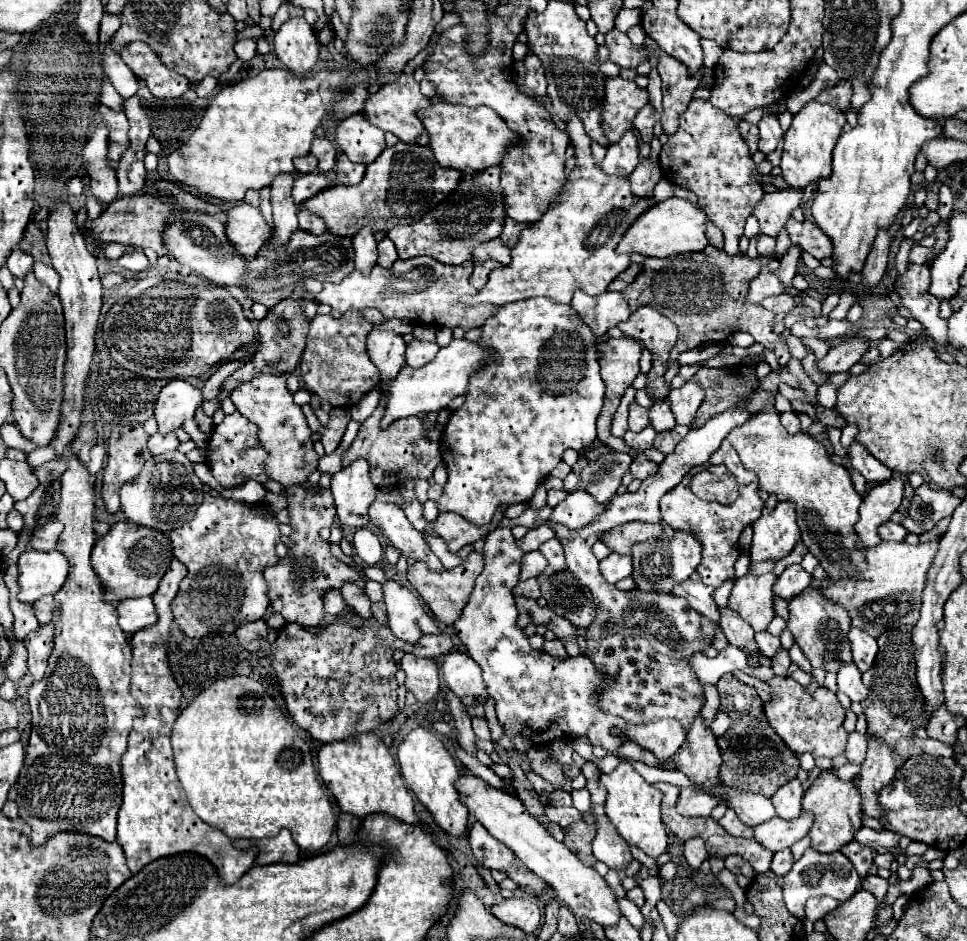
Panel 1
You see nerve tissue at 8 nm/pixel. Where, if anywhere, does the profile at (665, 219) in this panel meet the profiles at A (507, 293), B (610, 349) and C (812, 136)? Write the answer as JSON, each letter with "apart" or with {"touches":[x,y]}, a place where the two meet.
{"A":{"touches":[628,228]},"B":"apart","C":"apart"}

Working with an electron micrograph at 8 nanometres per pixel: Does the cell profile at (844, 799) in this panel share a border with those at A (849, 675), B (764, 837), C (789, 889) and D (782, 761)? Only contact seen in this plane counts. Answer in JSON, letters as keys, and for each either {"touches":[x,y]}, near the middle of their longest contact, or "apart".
{"A":"apart","B":{"touches":[811,818]},"C":{"touches":[824,852]},"D":"apart"}

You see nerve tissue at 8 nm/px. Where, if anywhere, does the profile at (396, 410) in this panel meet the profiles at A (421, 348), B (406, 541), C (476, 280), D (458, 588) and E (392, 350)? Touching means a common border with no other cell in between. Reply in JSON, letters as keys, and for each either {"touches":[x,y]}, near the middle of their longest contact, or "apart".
{"A":{"touches":[425,363]},"B":"apart","C":"apart","D":"apart","E":{"touches":[392,379]}}

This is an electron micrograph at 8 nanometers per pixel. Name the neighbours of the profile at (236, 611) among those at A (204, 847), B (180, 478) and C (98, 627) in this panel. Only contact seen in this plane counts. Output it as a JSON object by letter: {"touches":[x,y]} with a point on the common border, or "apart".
{"A":{"touches":[178,586]},"B":{"touches":[191,519]},"C":"apart"}

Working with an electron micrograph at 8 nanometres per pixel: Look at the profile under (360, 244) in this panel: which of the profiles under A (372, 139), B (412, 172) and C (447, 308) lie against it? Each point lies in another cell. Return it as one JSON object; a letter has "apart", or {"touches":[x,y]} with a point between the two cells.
{"A":"apart","B":{"touches":[363,226]},"C":{"touches":[363,273]}}

